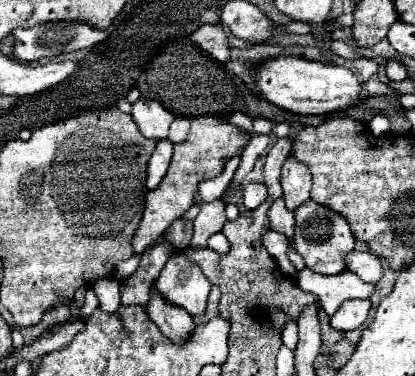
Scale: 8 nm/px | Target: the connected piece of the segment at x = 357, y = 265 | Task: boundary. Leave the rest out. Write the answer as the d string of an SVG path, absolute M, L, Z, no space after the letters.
M350 251L350 257L346 257L346 269L368 283L378 283L382 277L380 259L364 251Z

